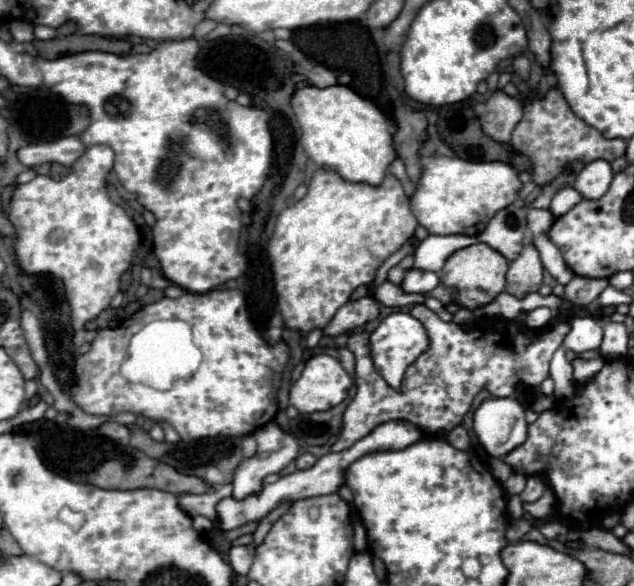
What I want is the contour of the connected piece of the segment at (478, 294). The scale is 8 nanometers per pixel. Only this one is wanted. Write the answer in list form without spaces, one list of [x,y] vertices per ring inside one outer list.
[[[474,243],[470,247],[454,251],[448,257],[446,265],[440,271],[440,281],[442,281],[442,285],[458,291],[458,293],[454,293],[456,295],[454,299],[460,305],[464,305],[466,309],[476,309],[488,301],[492,301],[500,291],[504,291],[506,269],[508,269],[508,261],[496,249],[490,249],[490,245],[486,245],[486,243]]]

